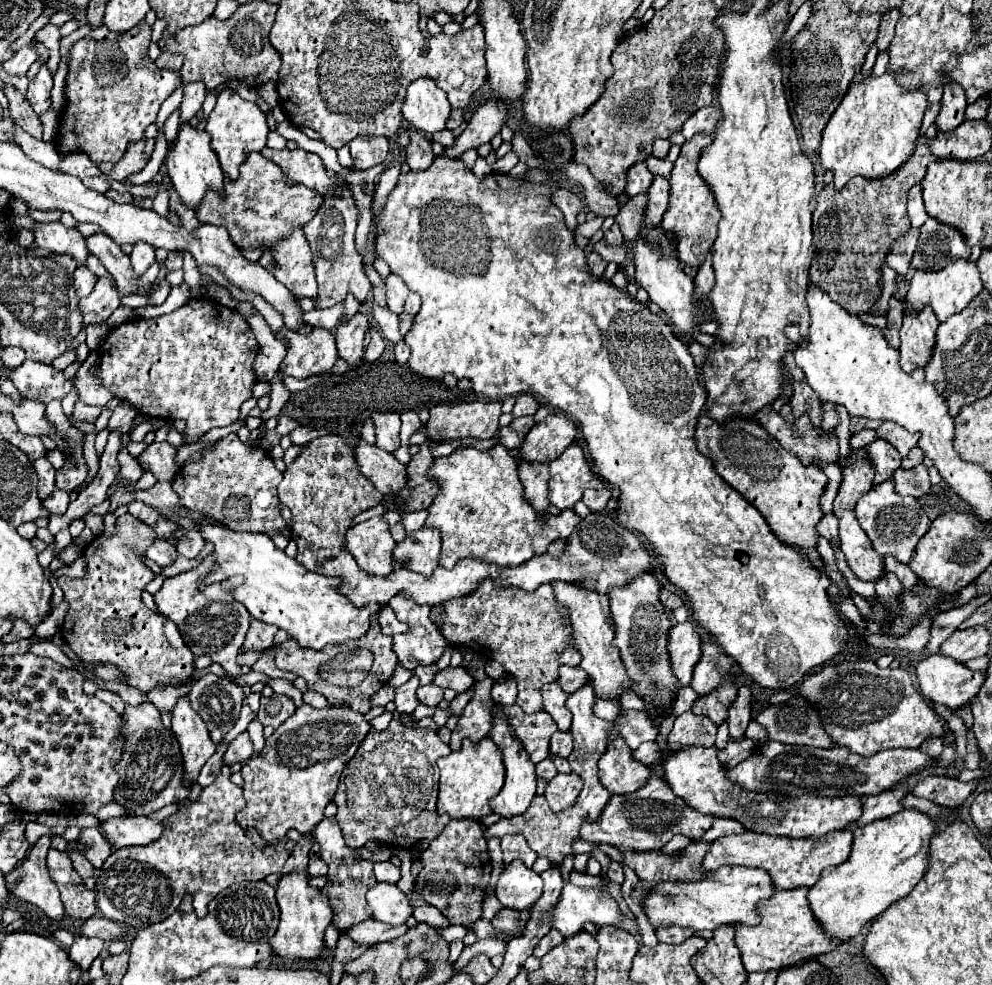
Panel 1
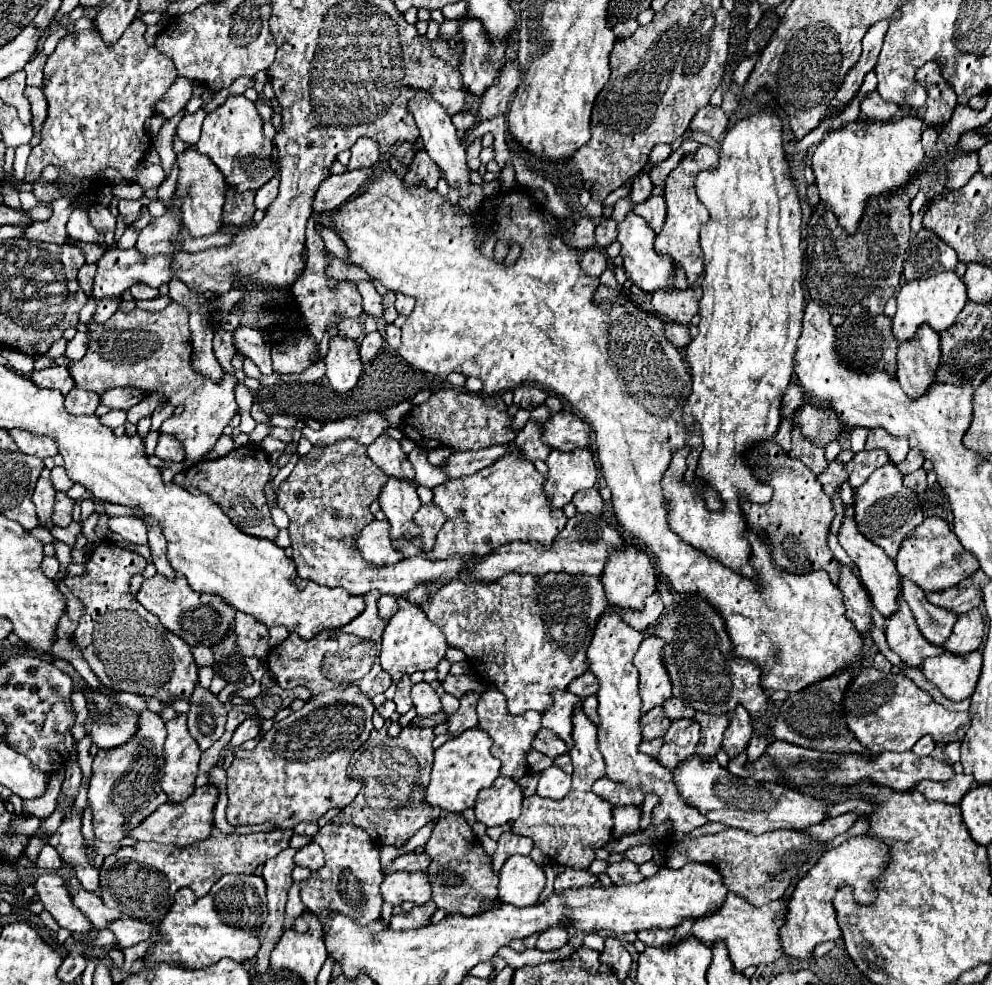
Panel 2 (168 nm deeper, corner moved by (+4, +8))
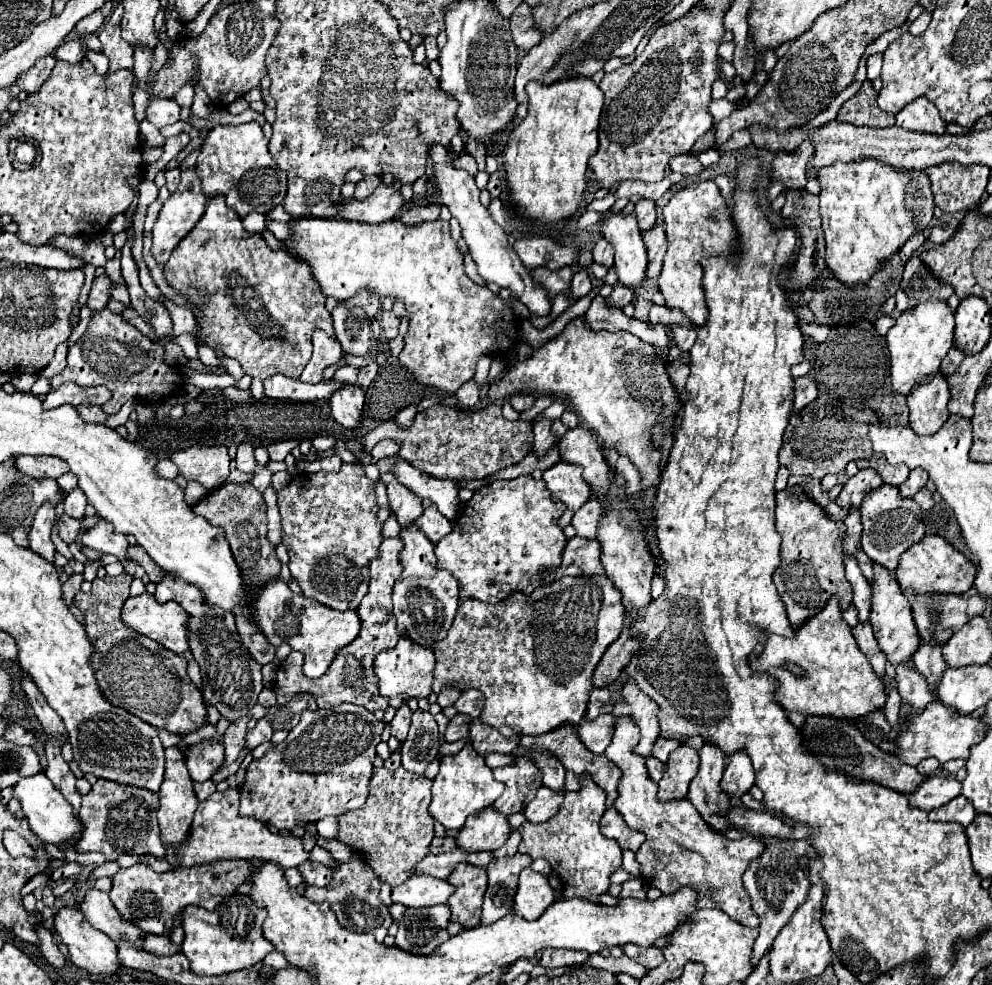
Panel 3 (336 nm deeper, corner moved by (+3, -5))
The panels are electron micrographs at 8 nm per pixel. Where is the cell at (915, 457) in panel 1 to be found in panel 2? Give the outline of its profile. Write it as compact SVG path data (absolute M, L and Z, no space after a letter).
M911 449L911 451L909 451L909 455L907 455L907 459L905 459L905 461L901 461L901 463L897 465L897 469L899 469L903 475L907 475L907 473L917 471L921 465L923 465L923 455L921 455L921 451Z

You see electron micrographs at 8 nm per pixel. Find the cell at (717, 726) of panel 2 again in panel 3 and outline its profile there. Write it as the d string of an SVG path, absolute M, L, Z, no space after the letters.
M704 744L700 750L700 770L694 776L688 792L688 800L698 808L702 820L716 828L716 832L730 830L726 824L726 812L730 812L730 798L720 790L720 780L724 772L724 752L718 752L712 744Z

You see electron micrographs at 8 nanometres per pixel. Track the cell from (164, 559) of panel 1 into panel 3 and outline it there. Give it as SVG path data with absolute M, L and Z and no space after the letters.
M102 518L96 522L96 526L88 528L82 534L82 544L94 550L100 550L104 554L114 554L120 560L126 558L126 550L128 550L126 536L114 532L114 526Z

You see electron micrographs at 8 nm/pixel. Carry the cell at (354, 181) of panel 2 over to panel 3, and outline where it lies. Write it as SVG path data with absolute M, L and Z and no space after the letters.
M380 184L374 190L374 194L364 202L358 202L354 198L344 200L340 204L340 218L366 222L366 224L380 224L396 218L404 206L406 206L406 200L402 198L398 188Z

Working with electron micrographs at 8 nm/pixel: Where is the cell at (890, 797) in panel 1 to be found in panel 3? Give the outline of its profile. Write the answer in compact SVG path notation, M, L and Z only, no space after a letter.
M768 840L764 846L764 854L758 856L758 860L752 860L742 876L744 888L752 902L752 910L760 918L760 926L758 926L760 934L754 942L754 950L752 950L752 958L750 958L752 960L750 964L754 964L754 968L758 966L760 958L770 950L778 932L788 924L794 910L806 900L806 896L810 892L810 882L808 882L806 872L798 870L796 876L788 874L788 870L792 866L796 866L800 856L814 856L814 850L808 844L808 840Z

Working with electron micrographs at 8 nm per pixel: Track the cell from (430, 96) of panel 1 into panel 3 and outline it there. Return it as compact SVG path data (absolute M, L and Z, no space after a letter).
M438 144L432 146L430 152L428 152L428 156L434 160L434 168L436 168L434 180L436 180L436 188L440 192L442 204L460 222L460 226L462 226L462 238L466 240L466 244L470 248L470 256L476 262L480 276L486 282L494 282L500 288L508 288L512 292L512 296L518 298L530 310L530 314L534 314L534 316L548 316L550 314L550 308L552 308L552 302L546 296L546 290L540 284L534 282L530 270L524 268L524 264L518 260L518 254L508 244L508 236L502 230L502 226L496 224L490 218L486 206L480 204L480 198L478 198L480 196L480 190L474 184L474 178L468 172L456 170L454 166L448 166L446 164L446 162L450 162L454 158L448 154L448 150L444 146L438 146Z

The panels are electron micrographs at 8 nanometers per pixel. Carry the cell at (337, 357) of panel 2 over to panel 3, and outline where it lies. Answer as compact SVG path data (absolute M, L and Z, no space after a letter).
M346 384L342 390L334 392L330 398L330 408L334 420L350 430L356 432L362 422L362 408L364 408L364 390L352 384Z

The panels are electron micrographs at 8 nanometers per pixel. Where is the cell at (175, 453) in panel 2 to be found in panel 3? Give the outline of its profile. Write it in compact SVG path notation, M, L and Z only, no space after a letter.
M192 446L178 450L170 458L186 480L200 482L206 490L222 486L230 474L230 458L224 446Z

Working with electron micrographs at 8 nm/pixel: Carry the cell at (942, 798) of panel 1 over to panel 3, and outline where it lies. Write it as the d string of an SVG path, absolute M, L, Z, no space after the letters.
M956 796L954 800L950 800L948 804L940 806L938 810L932 810L928 812L928 818L930 820L948 820L948 822L958 822L960 826L968 826L972 824L976 812L970 804L970 800L966 800L964 796Z

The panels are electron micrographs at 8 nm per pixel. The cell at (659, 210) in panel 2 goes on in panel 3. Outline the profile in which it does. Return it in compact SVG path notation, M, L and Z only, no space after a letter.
M656 224L650 232L644 232L643 238L646 240L646 252L650 256L648 266L646 266L646 280L650 280L660 274L662 258L667 250L667 240L664 236L664 228L660 224Z

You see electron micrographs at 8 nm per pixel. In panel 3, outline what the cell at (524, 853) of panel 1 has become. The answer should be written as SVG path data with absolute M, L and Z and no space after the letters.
M514 854L510 858L496 858L488 864L488 890L482 906L482 926L494 924L506 914L512 914L514 892L518 890L518 874L532 864L526 854Z

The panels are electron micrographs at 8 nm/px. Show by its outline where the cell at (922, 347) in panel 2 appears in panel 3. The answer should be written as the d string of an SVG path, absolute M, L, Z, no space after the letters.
M940 372L928 384L916 386L908 396L910 428L914 428L918 436L932 436L938 432L950 416L946 408L948 400L950 388Z

